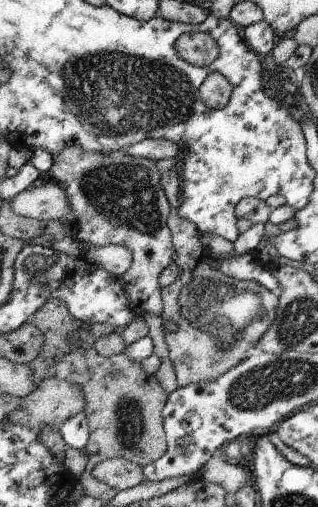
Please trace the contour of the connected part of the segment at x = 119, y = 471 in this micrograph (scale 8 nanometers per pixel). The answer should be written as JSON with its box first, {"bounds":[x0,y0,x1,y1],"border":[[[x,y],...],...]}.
{"bounds":[94,457,144,491],"border":[[[125,457],[110,458],[96,467],[94,472],[98,472],[98,479],[106,480],[118,491],[133,488],[144,481],[142,467]]]}

